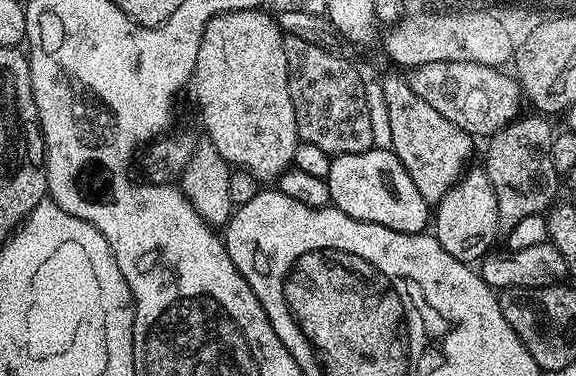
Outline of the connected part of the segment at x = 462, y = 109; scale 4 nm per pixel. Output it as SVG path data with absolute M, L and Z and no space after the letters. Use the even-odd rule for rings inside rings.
M446 61L419 65L407 78L410 89L449 122L472 137L491 137L515 120L521 111L519 103L523 101L518 80L512 74L509 76L503 72L498 66Z

